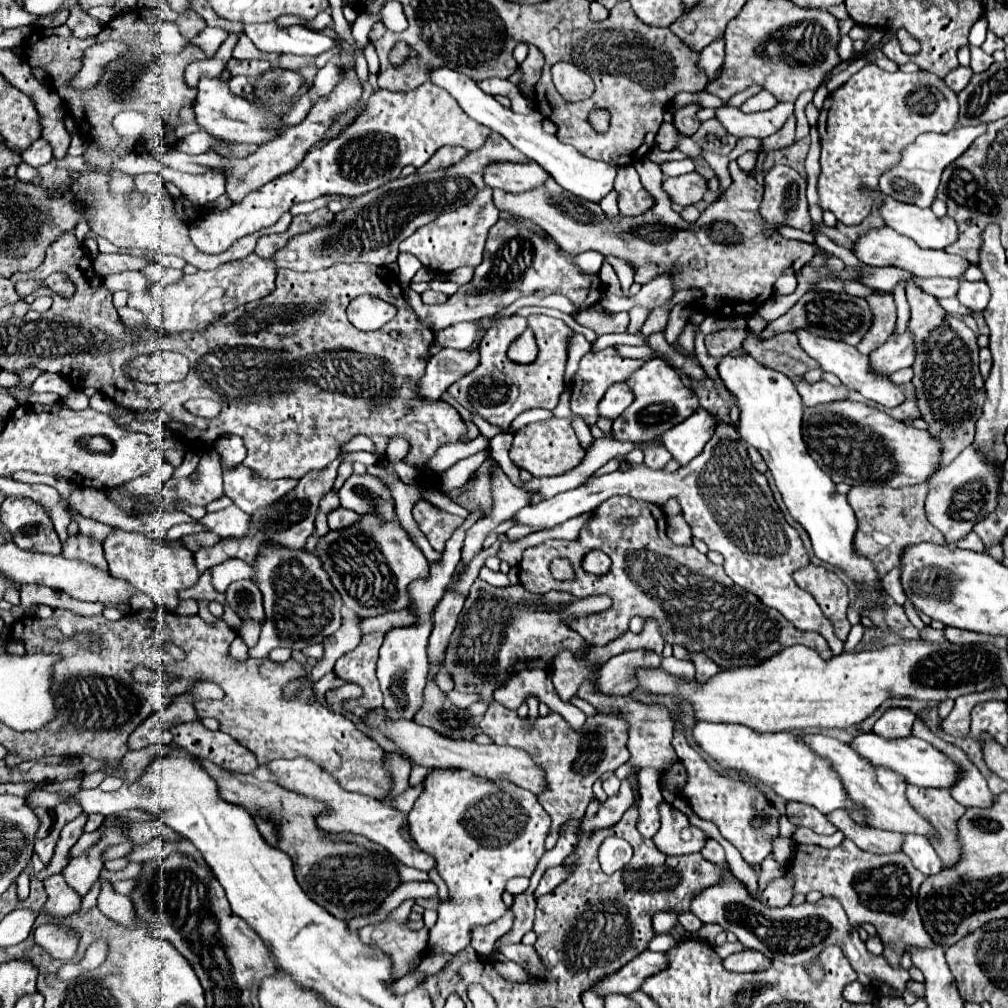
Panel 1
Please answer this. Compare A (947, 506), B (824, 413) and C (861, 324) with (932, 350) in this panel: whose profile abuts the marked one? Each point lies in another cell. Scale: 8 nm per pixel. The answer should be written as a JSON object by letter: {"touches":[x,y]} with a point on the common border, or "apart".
{"A":{"touches":[956,457]},"B":{"touches":[941,443]},"C":"apart"}

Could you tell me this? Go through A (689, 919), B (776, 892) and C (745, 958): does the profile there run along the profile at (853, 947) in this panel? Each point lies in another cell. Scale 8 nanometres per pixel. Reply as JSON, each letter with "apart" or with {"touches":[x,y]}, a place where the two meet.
{"A":{"touches":[696,916]},"B":{"touches":[770,906]},"C":{"touches":[759,951]}}

